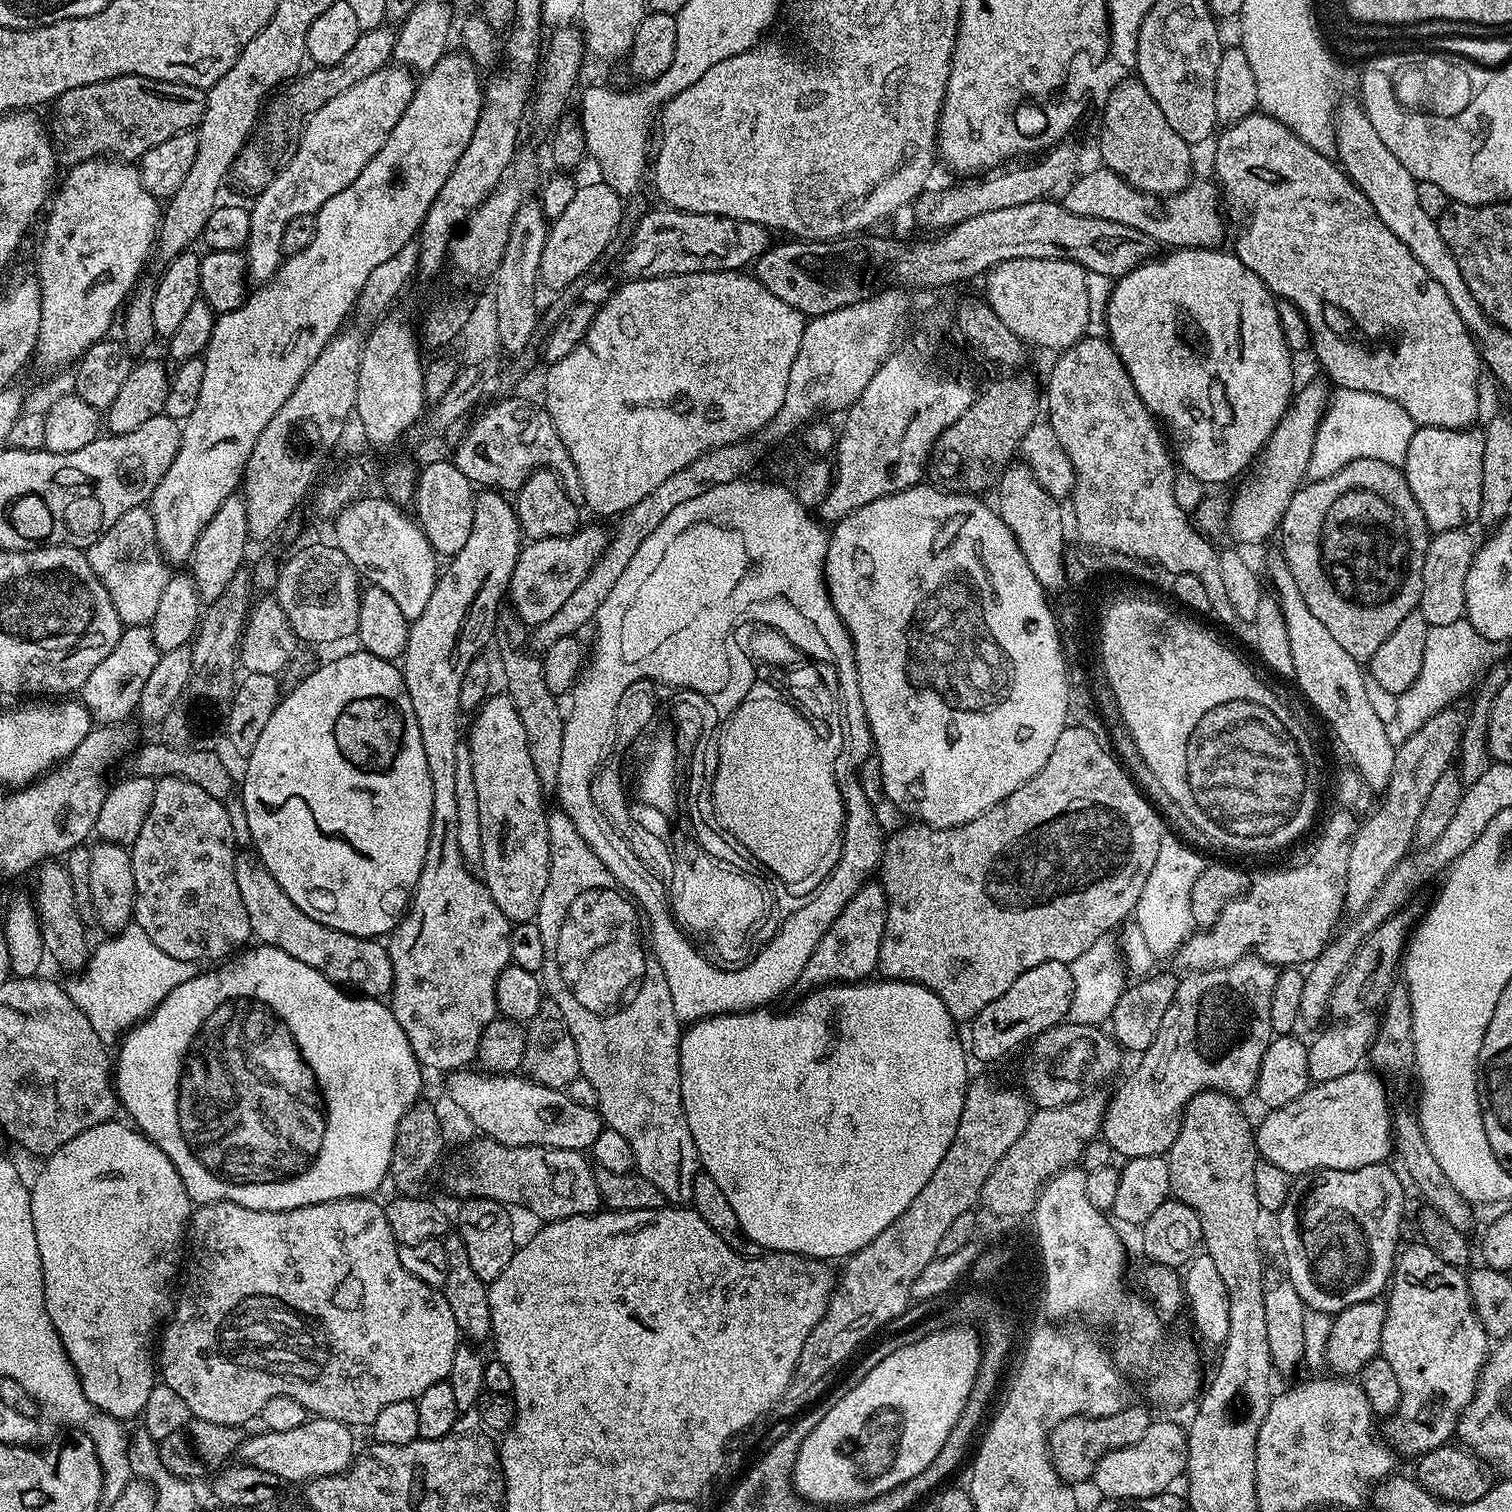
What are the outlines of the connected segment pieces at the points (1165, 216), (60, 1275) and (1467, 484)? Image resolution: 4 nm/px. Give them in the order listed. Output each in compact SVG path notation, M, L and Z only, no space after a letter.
M1097 166L1093 172L1079 176L1067 185L1068 193L1062 197L1063 206L1070 210L1070 214L1086 218L1106 218L1110 222L1122 222L1122 226L1134 226L1134 230L1142 230L1157 245L1169 244L1167 247L1172 250L1219 249L1223 245L1220 244L1224 240L1224 220L1220 217L1222 196L1211 179L1193 179L1182 191L1161 198L1130 186L1118 174L1114 174L1114 170L1103 166Z
M113 1118L98 1126L90 1126L90 1130L82 1130L78 1138L70 1138L66 1146L54 1150L41 1163L44 1165L41 1166L36 1181L31 1181L30 1184L30 1214L34 1218L34 1238L38 1238L38 1258L42 1258L46 1314L50 1314L50 1322L54 1322L54 1330L66 1350L68 1360L74 1366L82 1390L99 1412L110 1414L118 1421L129 1422L128 1420L135 1416L137 1419L143 1413L146 1398L150 1398L150 1390L158 1380L158 1372L154 1367L154 1341L157 1339L158 1329L172 1314L174 1289L182 1272L182 1249L186 1244L186 1229L190 1224L194 1204L188 1199L186 1186L178 1170L174 1170L174 1162L170 1162L170 1158L166 1158L166 1154L162 1154L162 1150L158 1150L152 1140L147 1140L143 1132L127 1123L119 1124L118 1121L119 1119Z
M1417 427L1410 440L1410 450L1406 450L1402 471L1410 486L1410 494L1414 494L1418 510L1422 510L1422 518L1426 518L1433 533L1464 528L1471 520L1479 521L1483 453L1484 434L1475 427Z

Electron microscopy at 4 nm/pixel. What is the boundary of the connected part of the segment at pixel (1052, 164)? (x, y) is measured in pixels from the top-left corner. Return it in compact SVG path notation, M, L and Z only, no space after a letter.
M1061 142L1055 148L1047 149L1033 168L1012 168L1009 172L989 175L992 176L989 180L982 180L973 188L940 188L937 192L921 192L914 201L917 222L928 228L949 230L956 224L966 222L966 218L974 218L990 210L1006 210L1010 206L1026 206L1026 202L1045 199L1051 188L1058 187L1060 183L1063 185L1077 171L1076 148L1068 143Z

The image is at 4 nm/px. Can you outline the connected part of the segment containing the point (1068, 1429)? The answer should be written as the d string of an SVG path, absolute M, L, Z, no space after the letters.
M1125 1406L1118 1410L1118 1414L1106 1414L1105 1416L1071 1416L1054 1429L1050 1437L1050 1451L1052 1465L1056 1467L1063 1480L1073 1486L1091 1481L1092 1472L1098 1466L1098 1462L1110 1450L1122 1450L1122 1446L1134 1446L1142 1434L1152 1425L1153 1413L1150 1414L1144 1408L1132 1408Z

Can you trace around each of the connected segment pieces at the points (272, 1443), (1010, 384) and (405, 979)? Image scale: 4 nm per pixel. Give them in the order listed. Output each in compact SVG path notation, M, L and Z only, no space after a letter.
M310 1418L294 1430L281 1432L260 1430L257 1436L249 1435L241 1443L238 1456L241 1456L239 1459L245 1465L266 1471L276 1476L280 1482L286 1480L307 1482L320 1476L333 1476L348 1471L358 1452L352 1432L353 1429L349 1425L337 1420Z
M1012 374L1009 380L992 384L973 399L970 410L958 418L936 439L928 458L926 476L935 487L945 492L984 494L999 481L1005 469L1020 452L1020 444L1032 425L1037 423L1036 407L1041 407L1042 396L1036 393L1036 384L1024 374Z
M495 490L481 491L476 497L474 527L470 529L470 539L467 540L466 546L462 546L462 550L458 550L456 556L451 557L447 561L448 569L445 572L443 569L439 573L434 594L430 594L430 602L426 602L426 610L422 610L420 617L411 621L408 629L406 650L402 657L402 671L404 673L404 681L406 682L406 690L410 694L410 702L414 706L414 718L418 718L418 730L422 730L422 750L426 750L426 770L430 770L430 786L434 789L434 808L432 817L430 818L430 846L426 846L426 862L422 862L422 874L418 874L418 882L412 892L412 900L408 904L408 911L405 912L404 917L400 919L400 923L396 925L396 929L390 933L386 940L390 962L394 970L394 982L392 983L390 993L390 1007L394 1018L398 1018L398 1026L402 1026L402 1030L406 1034L406 1038L418 1058L421 1069L429 1070L428 1068L433 1068L434 1071L441 1072L441 1074L455 1072L456 1069L467 1069L477 1059L482 1034L486 1030L486 1026L490 1026L490 1022L497 1019L498 1016L496 1010L496 987L500 981L500 975L512 963L510 934L512 933L513 923L506 918L506 914L502 914L502 910L498 910L498 906L494 902L490 890L484 885L483 879L477 873L476 876L472 873L475 871L462 858L462 850L458 850L458 806L454 794L454 777L456 759L458 758L458 746L462 742L462 728L460 732L459 724L459 720L462 719L462 713L460 703L458 702L458 690L462 687L462 674L466 674L466 666L470 666L470 662L474 662L483 653L480 651L487 646L488 639L492 636L492 631L494 633L497 631L498 617L502 611L500 602L503 599L505 601L508 583L514 574L514 566L516 565L516 559L518 558L521 547L522 533L513 501L507 495Z

